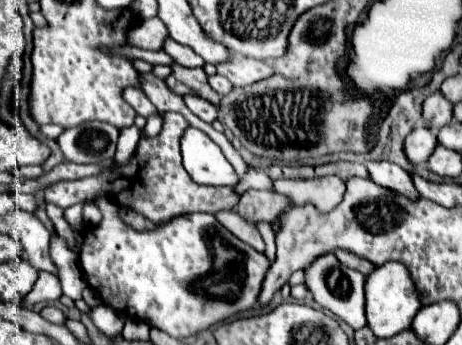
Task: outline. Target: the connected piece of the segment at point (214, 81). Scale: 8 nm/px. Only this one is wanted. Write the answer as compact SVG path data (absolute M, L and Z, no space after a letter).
M215 74L215 76L209 76L209 86L219 92L219 94L227 94L231 90L231 82L227 82L227 78Z

